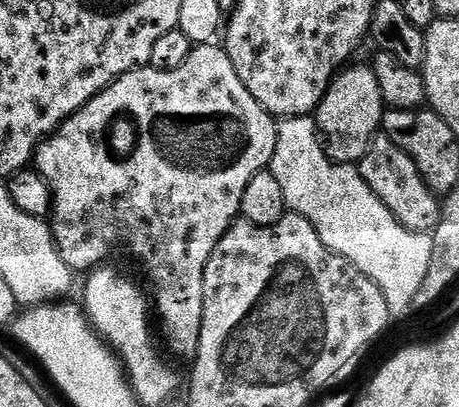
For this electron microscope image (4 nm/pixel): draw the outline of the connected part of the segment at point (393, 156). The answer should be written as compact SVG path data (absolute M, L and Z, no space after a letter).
M385 135L375 136L370 142L370 150L357 162L358 174L372 187L376 199L392 211L392 215L405 229L411 229L417 233L430 233L441 218L442 206L439 198L424 183L416 163L396 143L392 143Z

